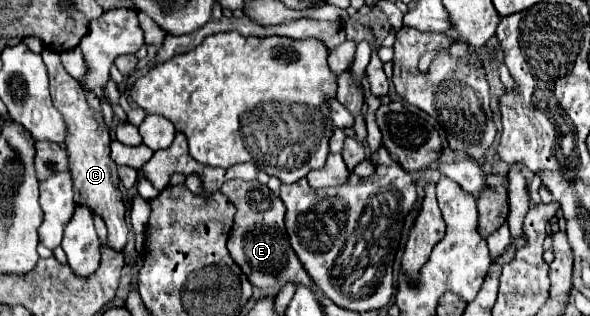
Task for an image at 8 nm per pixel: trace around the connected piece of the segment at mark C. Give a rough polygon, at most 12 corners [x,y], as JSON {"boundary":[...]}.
{"boundary":[[42,50],[54,106],[68,124],[74,202],[100,214],[124,252],[126,204],[100,112]]}

